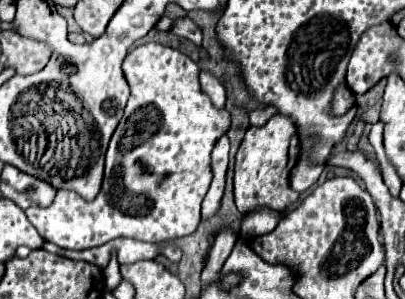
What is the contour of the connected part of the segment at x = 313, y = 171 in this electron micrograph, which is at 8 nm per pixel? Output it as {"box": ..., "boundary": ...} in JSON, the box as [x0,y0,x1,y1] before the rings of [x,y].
{"box":[290,159,324,193],"boundary":[[[300,159],[298,165],[292,169],[292,175],[290,175],[292,189],[298,193],[310,189],[318,181],[322,169],[324,169],[324,165],[312,165],[306,159]]]}

